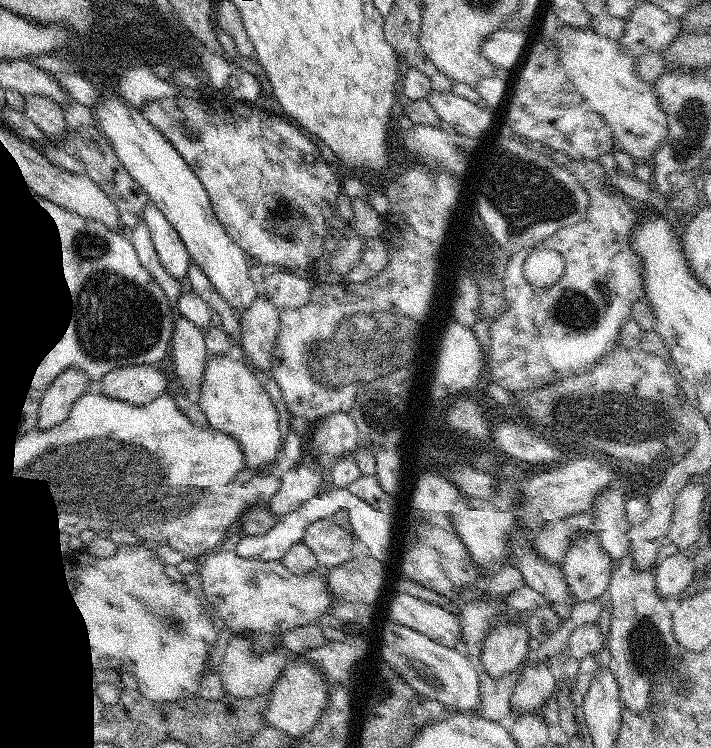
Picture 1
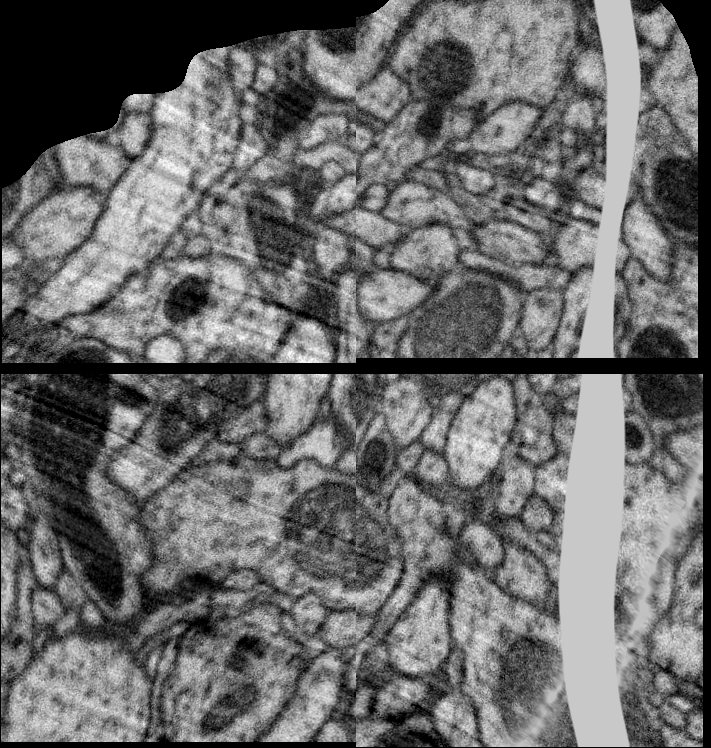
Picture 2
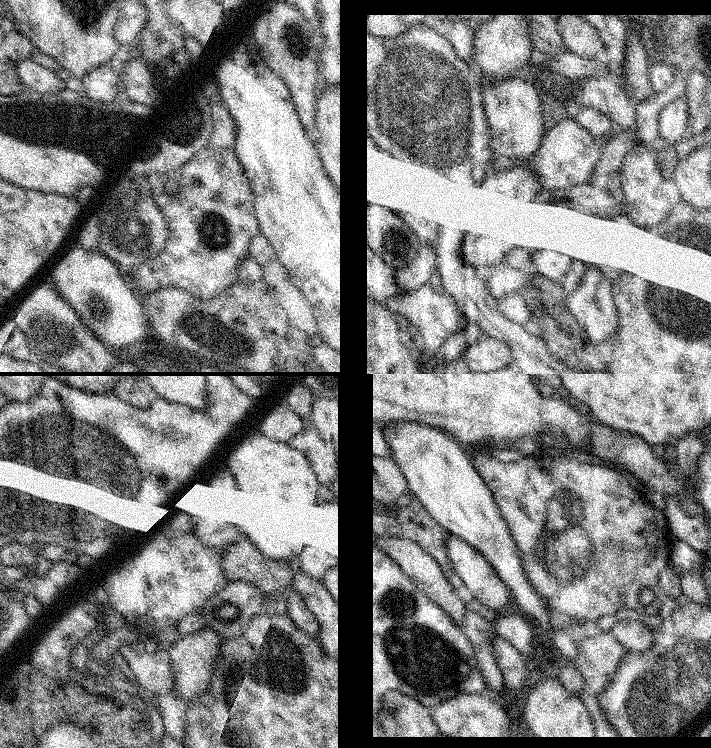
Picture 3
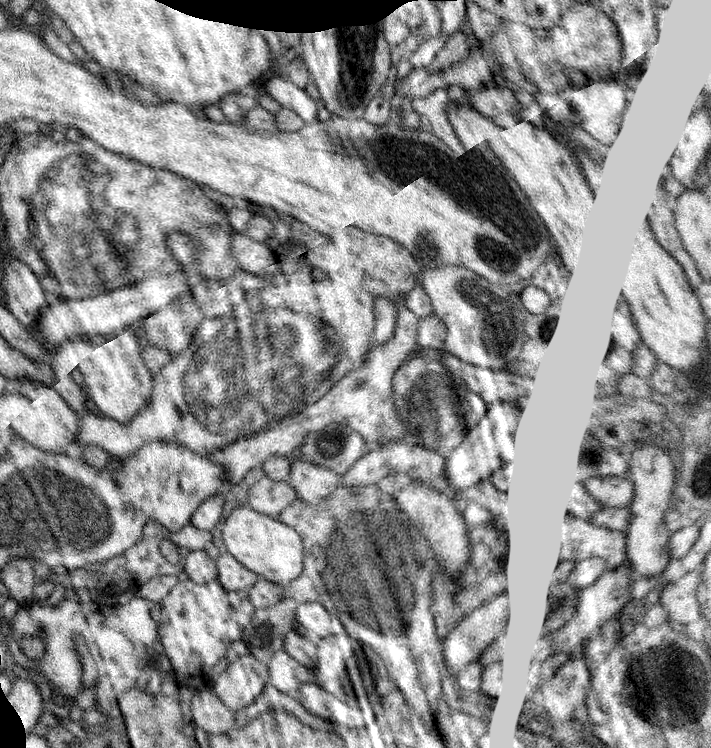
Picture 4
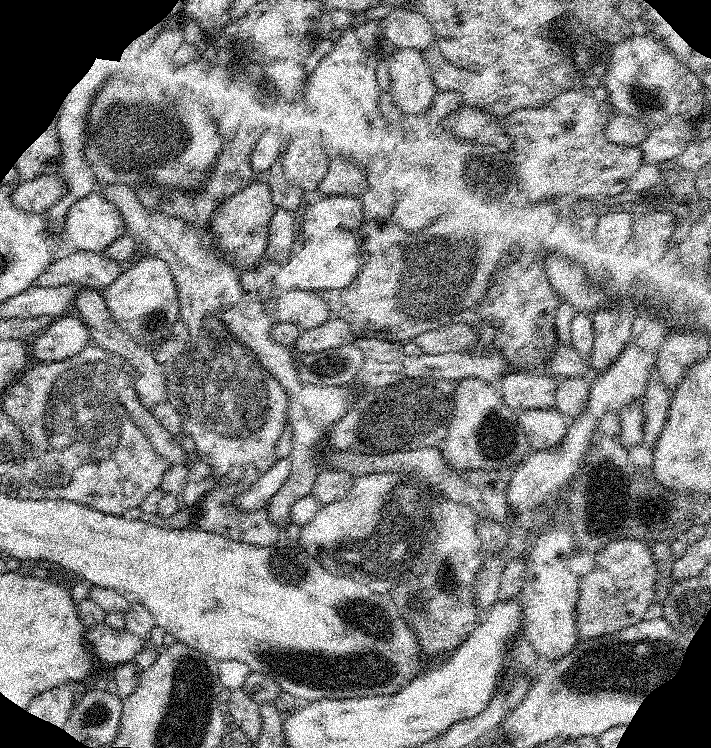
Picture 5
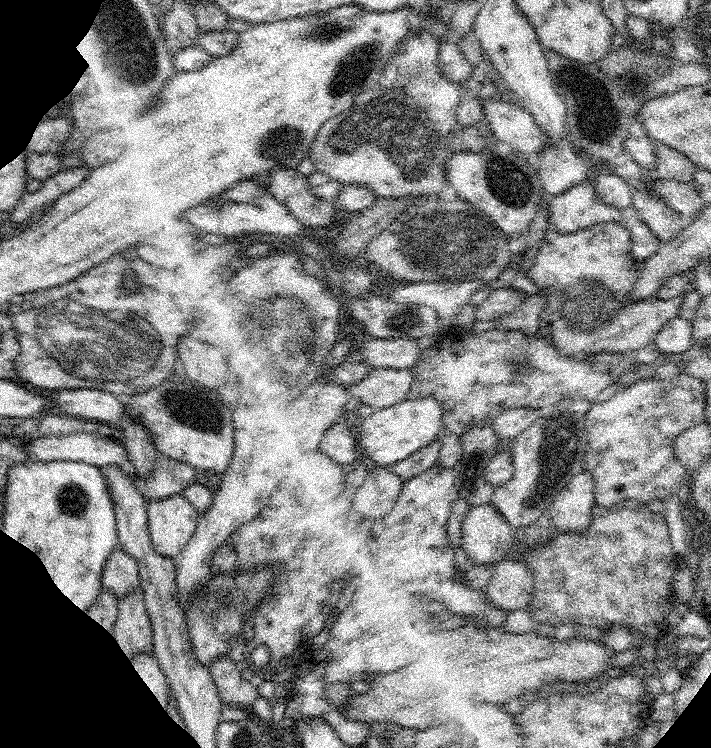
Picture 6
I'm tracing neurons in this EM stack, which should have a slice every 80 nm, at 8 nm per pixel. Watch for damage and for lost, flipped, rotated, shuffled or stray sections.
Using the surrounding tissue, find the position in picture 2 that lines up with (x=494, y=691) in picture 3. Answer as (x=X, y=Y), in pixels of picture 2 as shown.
(x=418, y=717)

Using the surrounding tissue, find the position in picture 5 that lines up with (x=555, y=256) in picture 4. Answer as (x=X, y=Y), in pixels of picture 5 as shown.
(x=415, y=668)

